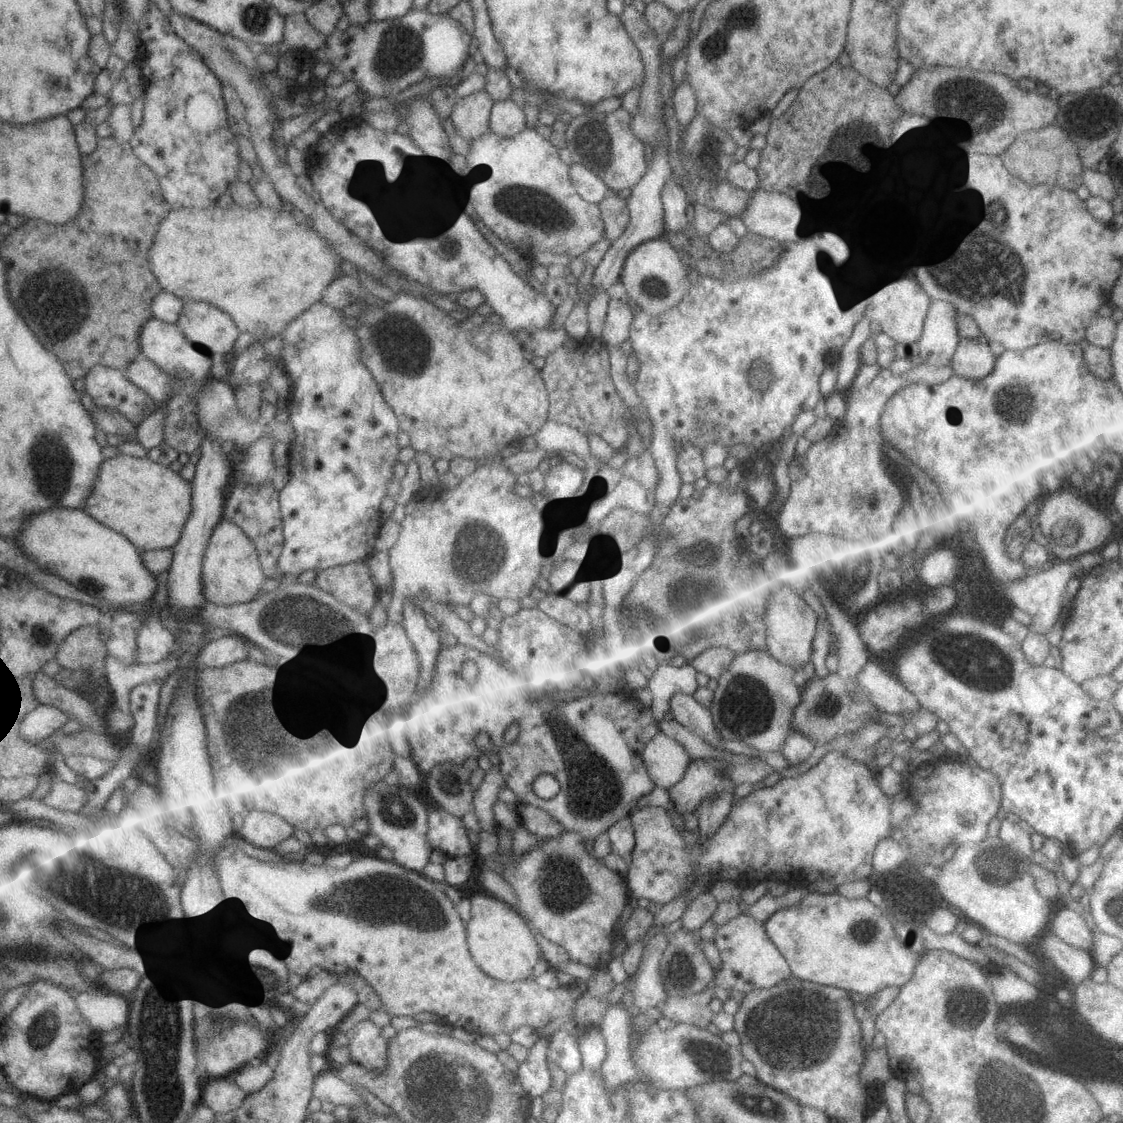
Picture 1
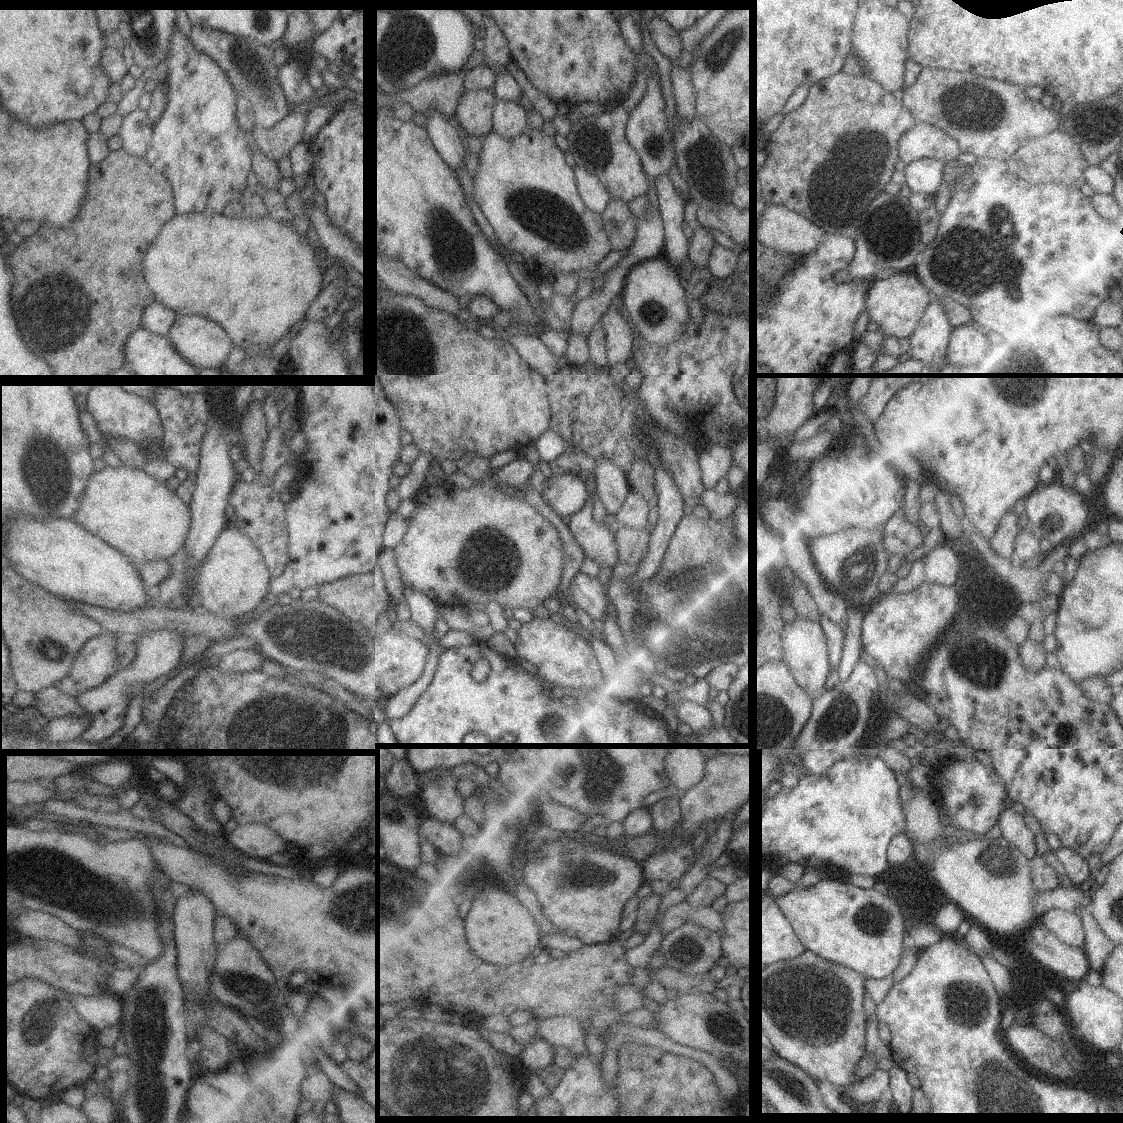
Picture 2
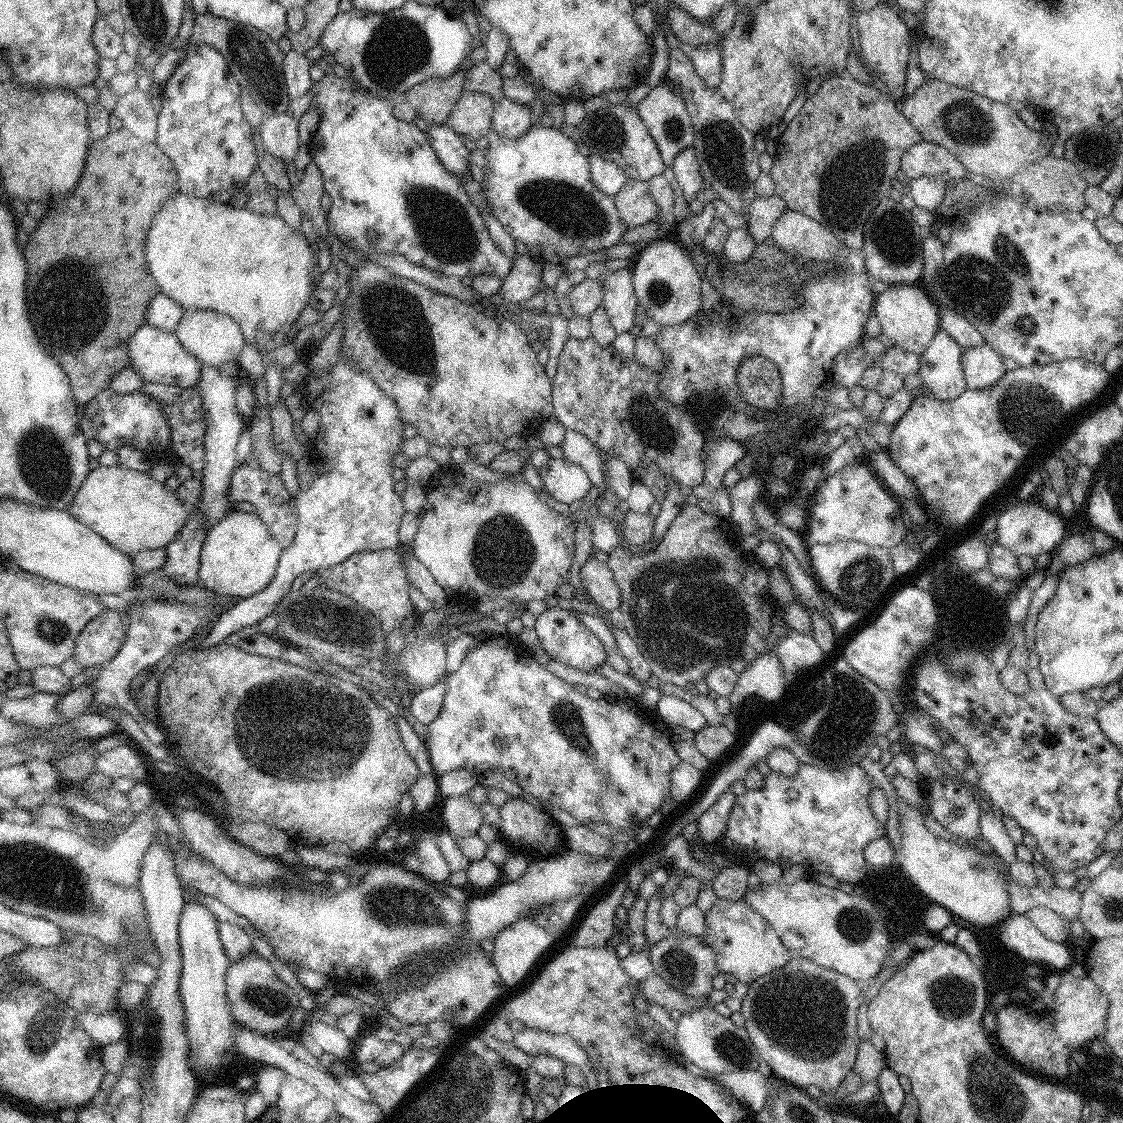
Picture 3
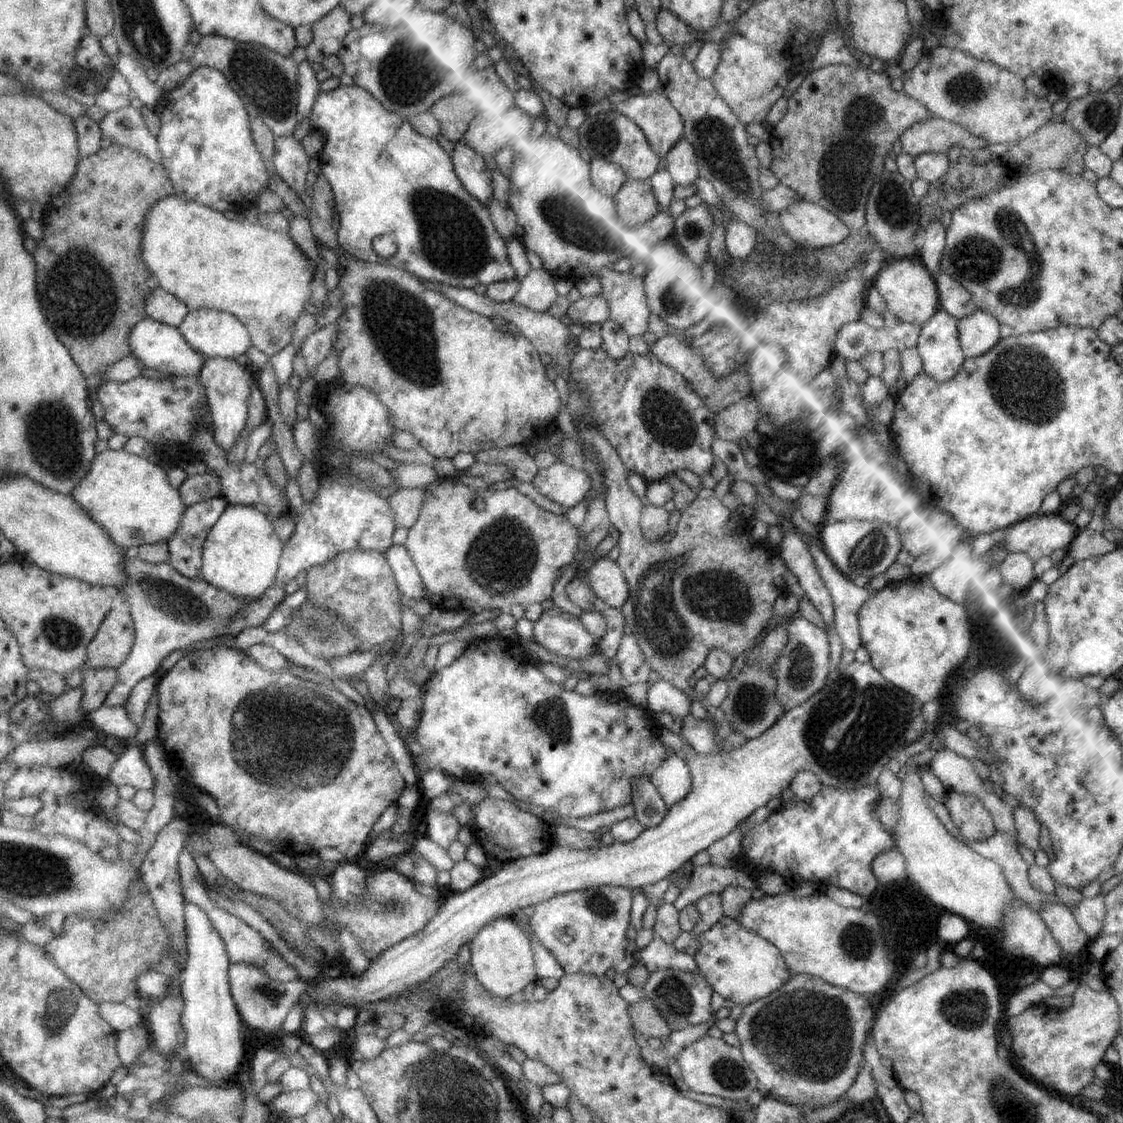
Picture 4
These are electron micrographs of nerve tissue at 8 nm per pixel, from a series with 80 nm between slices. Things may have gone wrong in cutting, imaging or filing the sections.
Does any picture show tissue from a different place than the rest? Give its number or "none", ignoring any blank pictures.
none

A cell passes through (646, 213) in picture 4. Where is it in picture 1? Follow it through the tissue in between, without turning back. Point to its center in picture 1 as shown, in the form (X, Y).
(615, 212)

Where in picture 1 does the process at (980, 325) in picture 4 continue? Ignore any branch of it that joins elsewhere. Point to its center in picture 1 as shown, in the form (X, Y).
(974, 360)

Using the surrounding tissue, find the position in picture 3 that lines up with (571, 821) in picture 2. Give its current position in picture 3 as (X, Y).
(584, 842)

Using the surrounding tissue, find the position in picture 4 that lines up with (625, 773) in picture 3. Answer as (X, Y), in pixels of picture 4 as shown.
(607, 767)

